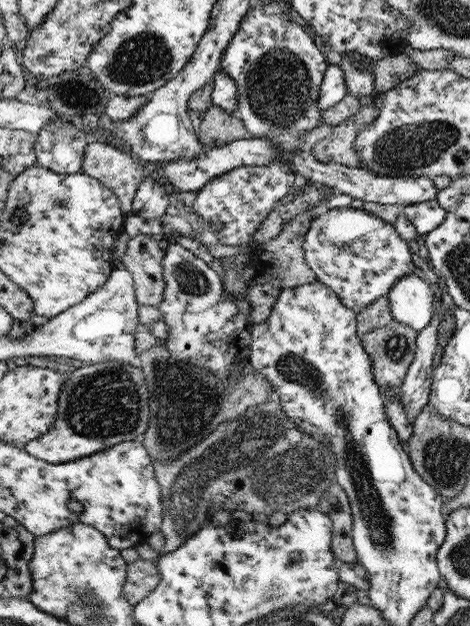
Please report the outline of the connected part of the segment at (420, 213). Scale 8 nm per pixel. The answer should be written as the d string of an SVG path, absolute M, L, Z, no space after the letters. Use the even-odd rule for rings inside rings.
M436 199L401 208L401 212L415 226L416 232L426 235L440 227L447 219L447 210Z

